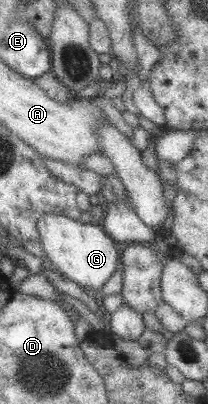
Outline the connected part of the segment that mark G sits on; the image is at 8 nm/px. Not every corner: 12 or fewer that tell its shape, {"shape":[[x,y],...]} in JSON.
{"shape":[[44,214],[52,268],[90,293],[120,268],[101,223]]}

